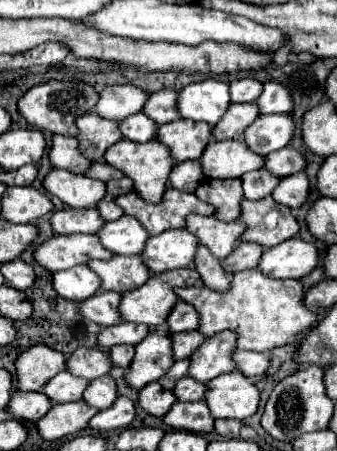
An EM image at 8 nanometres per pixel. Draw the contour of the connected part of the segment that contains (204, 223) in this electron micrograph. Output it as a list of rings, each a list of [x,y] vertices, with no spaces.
[[[190,214],[186,218],[186,226],[192,234],[200,238],[200,244],[206,244],[216,258],[226,258],[240,242],[240,236],[246,232],[246,224],[240,220],[234,222],[222,222],[214,216],[200,216]]]

